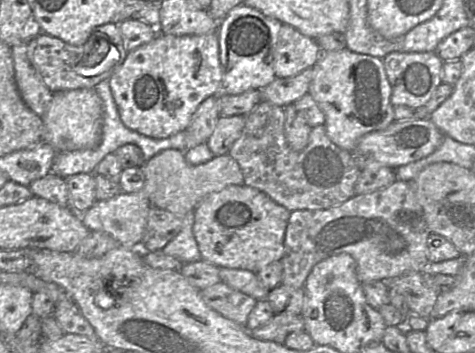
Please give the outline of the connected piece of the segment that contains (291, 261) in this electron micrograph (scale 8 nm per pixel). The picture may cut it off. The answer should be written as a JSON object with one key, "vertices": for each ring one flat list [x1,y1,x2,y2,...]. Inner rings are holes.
{"vertices":[[396,181,328,209,293,211,284,237,281,284,295,289,303,288,317,263,343,253,355,260,361,283,392,279,408,272,422,272,429,262,427,241,430,234,412,181],[392,231,401,235,406,243,405,248,397,254,388,254,382,249,383,241]]}

